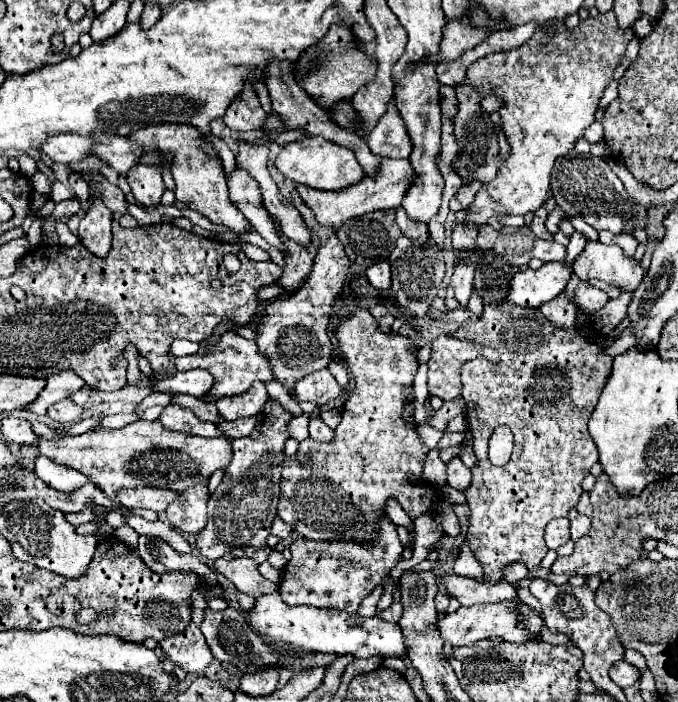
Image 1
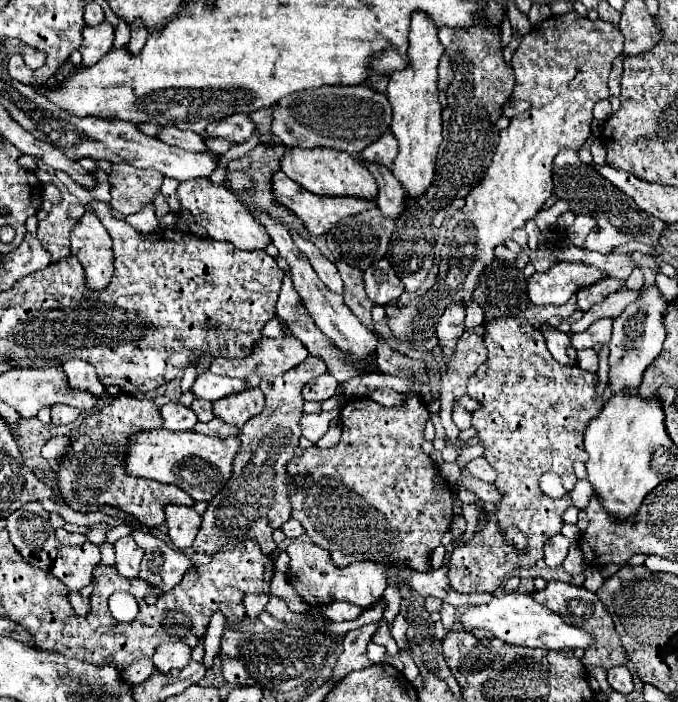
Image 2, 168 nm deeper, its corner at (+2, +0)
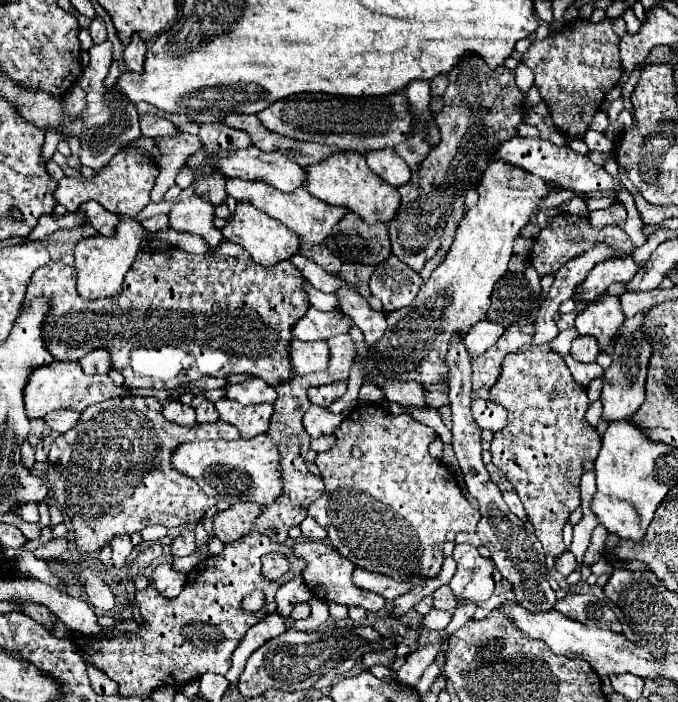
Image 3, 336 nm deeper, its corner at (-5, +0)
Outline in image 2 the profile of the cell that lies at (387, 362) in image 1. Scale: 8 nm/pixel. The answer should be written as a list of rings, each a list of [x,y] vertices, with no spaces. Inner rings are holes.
[[[408,378],[412,382],[412,392],[404,394],[404,402],[400,406],[382,406],[370,398],[362,398],[362,400],[348,400],[342,408],[340,420],[342,420],[342,438],[340,444],[334,448],[318,448],[318,446],[310,446],[308,450],[304,450],[304,454],[300,458],[292,458],[290,464],[286,464],[286,472],[294,478],[304,476],[302,482],[294,482],[288,486],[288,494],[290,494],[290,504],[292,504],[292,512],[290,518],[298,520],[306,534],[312,538],[314,544],[326,548],[332,552],[332,560],[338,566],[346,566],[352,562],[360,562],[360,560],[374,560],[374,562],[388,562],[388,564],[396,564],[406,560],[410,564],[410,568],[418,570],[418,572],[426,572],[428,570],[428,554],[440,544],[442,534],[450,528],[452,522],[452,492],[448,488],[448,484],[444,482],[444,478],[438,474],[438,468],[434,466],[434,462],[430,460],[430,456],[422,450],[422,442],[424,442],[424,424],[426,420],[430,420],[430,414],[420,398],[420,390],[418,390],[418,380]]]

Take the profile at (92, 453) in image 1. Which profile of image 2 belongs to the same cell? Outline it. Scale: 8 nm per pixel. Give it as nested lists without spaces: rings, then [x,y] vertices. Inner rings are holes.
[[[166,428],[138,430],[128,438],[124,452],[124,474],[150,478],[162,484],[174,484],[190,494],[194,500],[210,500],[222,490],[230,478],[232,460],[238,452],[238,438],[212,438],[198,432],[172,432]]]

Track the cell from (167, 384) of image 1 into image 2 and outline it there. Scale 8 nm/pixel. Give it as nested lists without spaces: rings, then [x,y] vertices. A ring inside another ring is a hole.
[[[204,372],[196,378],[196,382],[192,384],[190,392],[196,396],[196,398],[202,398],[202,400],[218,400],[218,398],[224,398],[224,396],[230,396],[230,394],[236,394],[236,392],[242,392],[246,388],[246,384],[240,380],[240,378],[228,378],[228,376],[216,376],[212,372]]]

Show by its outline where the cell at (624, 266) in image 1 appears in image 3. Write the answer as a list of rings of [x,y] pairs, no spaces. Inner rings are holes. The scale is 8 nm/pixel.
[[[605,296],[597,304],[589,304],[589,308],[577,314],[575,328],[579,336],[593,336],[599,342],[599,352],[613,346],[613,340],[621,336],[619,328],[623,326],[623,312],[617,296]]]

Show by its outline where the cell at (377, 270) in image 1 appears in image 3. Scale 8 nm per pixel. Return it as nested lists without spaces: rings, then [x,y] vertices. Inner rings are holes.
[[[389,256],[389,260],[377,264],[369,280],[371,294],[375,294],[383,302],[385,312],[409,306],[421,286],[421,274],[403,264],[397,256]]]

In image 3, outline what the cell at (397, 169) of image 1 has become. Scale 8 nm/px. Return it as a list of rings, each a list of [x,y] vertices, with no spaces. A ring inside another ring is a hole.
[[[227,180],[227,194],[231,198],[235,198],[237,202],[253,204],[257,210],[263,210],[267,216],[279,220],[281,224],[285,224],[287,228],[297,232],[303,240],[315,242],[315,244],[323,242],[327,238],[327,234],[331,232],[333,224],[337,224],[337,220],[341,220],[341,216],[345,216],[349,212],[347,208],[331,206],[331,204],[325,204],[323,200],[317,200],[313,194],[309,194],[307,188],[297,188],[297,192],[283,194],[283,192],[277,192],[275,188],[269,188],[267,184],[261,184],[261,182]]]

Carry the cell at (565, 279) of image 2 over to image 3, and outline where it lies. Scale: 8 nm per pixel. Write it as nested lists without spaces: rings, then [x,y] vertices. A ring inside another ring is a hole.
[[[623,256],[617,260],[605,260],[593,266],[593,270],[587,274],[585,282],[581,284],[581,288],[577,288],[577,292],[581,292],[585,302],[589,302],[597,298],[599,294],[603,294],[611,284],[629,282],[637,272],[639,272],[639,266],[635,264],[631,256]]]

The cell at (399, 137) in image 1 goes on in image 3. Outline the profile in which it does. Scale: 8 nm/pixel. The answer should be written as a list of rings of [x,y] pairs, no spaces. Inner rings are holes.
[[[383,148],[383,150],[377,150],[377,152],[367,152],[365,154],[367,158],[367,166],[377,174],[381,176],[387,184],[399,188],[401,184],[409,182],[411,178],[411,168],[405,164],[405,160],[401,160],[393,148]]]

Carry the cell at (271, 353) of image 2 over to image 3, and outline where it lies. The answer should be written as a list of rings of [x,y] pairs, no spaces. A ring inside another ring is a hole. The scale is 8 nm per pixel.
[[[293,340],[291,356],[293,356],[293,368],[297,368],[299,376],[309,372],[321,372],[327,370],[329,364],[329,346],[323,340],[319,342]]]

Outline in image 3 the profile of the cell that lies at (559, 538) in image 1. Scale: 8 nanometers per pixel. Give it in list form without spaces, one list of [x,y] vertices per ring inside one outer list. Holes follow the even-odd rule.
[[[567,550],[559,560],[557,560],[557,570],[567,578],[573,570],[577,570],[577,560],[575,560],[575,556]]]

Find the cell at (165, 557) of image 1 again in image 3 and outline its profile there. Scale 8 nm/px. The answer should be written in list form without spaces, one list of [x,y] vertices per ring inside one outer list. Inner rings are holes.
[[[161,564],[161,566],[157,566],[153,570],[151,580],[147,580],[147,578],[135,580],[137,590],[143,590],[145,586],[157,588],[163,598],[177,598],[179,592],[183,590],[183,586],[185,586],[185,576],[181,572],[177,572],[177,570],[173,570],[171,564]]]

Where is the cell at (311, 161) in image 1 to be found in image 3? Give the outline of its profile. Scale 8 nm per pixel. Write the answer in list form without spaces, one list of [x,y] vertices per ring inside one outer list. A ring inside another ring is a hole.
[[[343,152],[341,156],[333,156],[333,160],[325,160],[325,164],[317,164],[317,168],[305,168],[309,172],[309,180],[305,188],[319,200],[333,204],[333,206],[345,206],[353,214],[361,216],[367,224],[383,222],[387,224],[401,202],[401,194],[391,184],[385,184],[375,172],[369,170],[365,164],[363,154],[355,152]]]

